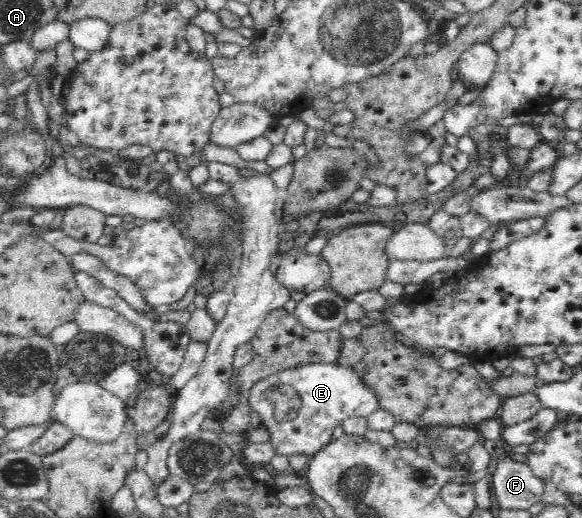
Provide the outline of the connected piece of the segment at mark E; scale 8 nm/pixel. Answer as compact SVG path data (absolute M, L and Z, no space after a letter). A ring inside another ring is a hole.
M303 362L295 366L267 374L259 378L249 389L249 407L259 413L262 426L270 433L269 443L276 448L277 455L293 456L305 454L312 457L325 445L331 443L333 431L349 417L367 418L379 409L377 398L369 387L362 382L362 376L353 366L341 365L338 362ZM289 385L301 397L301 407L295 417L283 417L275 413L277 387Z

